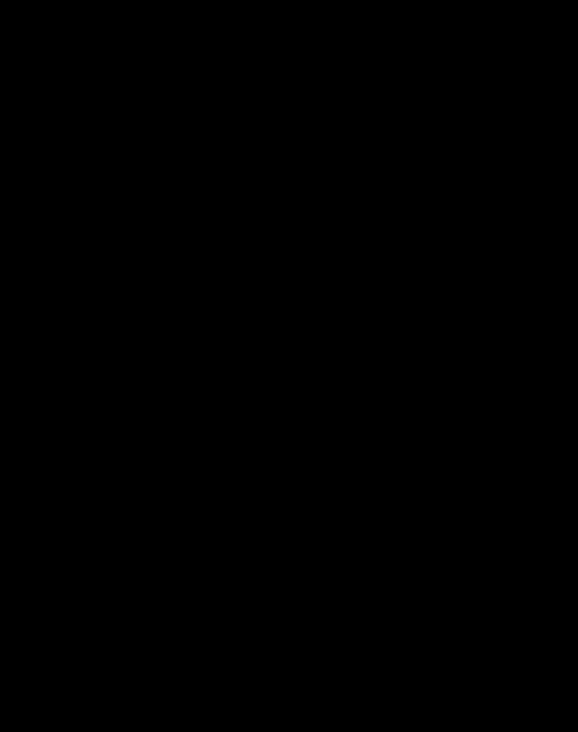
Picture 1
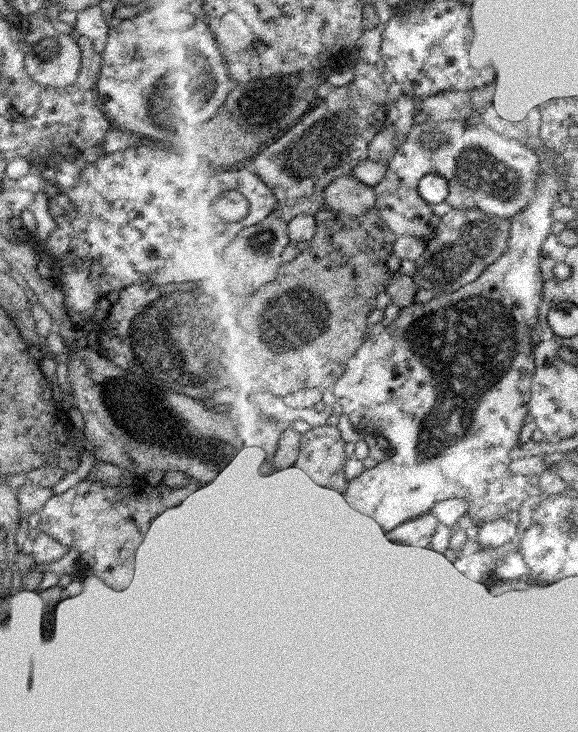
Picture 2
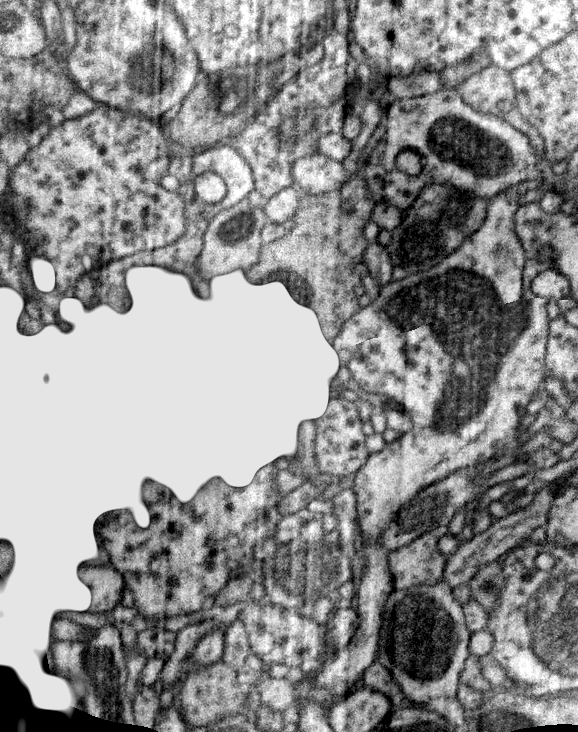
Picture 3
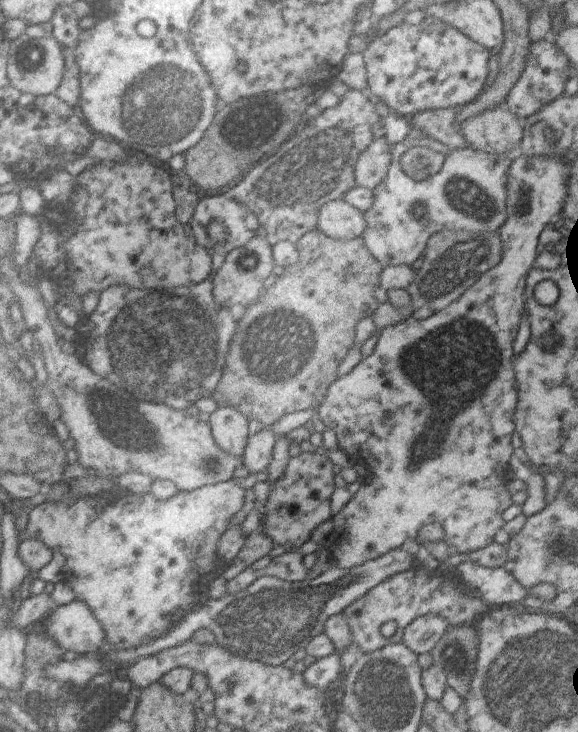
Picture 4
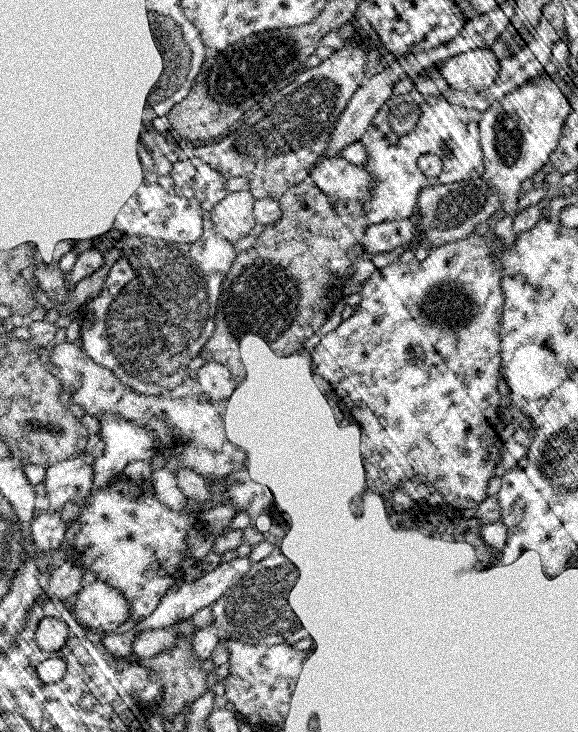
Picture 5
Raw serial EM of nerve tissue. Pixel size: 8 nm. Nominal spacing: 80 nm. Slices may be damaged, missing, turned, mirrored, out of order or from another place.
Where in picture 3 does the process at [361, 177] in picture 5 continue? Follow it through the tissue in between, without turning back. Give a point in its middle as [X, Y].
[316, 174]

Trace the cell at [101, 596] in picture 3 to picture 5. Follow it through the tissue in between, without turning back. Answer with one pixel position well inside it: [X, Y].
[101, 608]

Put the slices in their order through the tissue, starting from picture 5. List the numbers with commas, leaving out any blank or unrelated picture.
5, 4, 2, 3

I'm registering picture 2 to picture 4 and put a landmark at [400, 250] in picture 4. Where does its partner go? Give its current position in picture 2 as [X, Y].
[416, 227]

